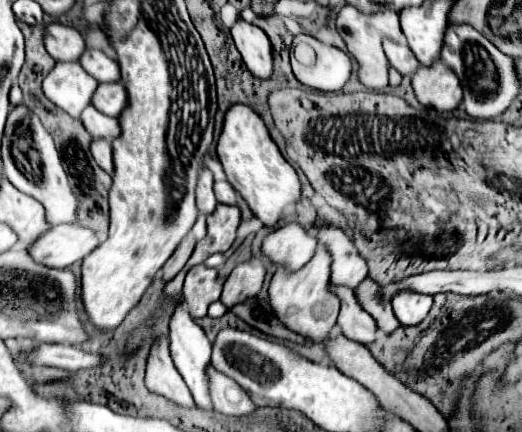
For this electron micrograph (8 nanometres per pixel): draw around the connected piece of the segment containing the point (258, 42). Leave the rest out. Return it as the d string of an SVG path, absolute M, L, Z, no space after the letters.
M240 17L230 29L230 33L250 73L262 81L270 79L274 73L274 57L272 57L272 45L266 33L260 27L246 23Z

